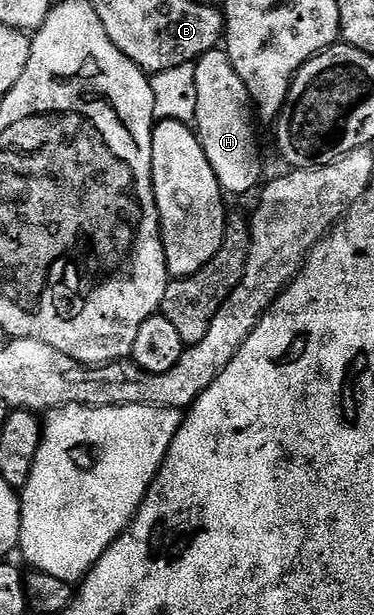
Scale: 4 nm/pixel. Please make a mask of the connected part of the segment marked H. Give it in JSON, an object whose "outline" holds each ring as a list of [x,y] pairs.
{"outline":[[[221,48],[199,58],[195,70],[197,106],[193,126],[204,155],[224,193],[245,194],[255,190],[261,182],[261,158],[255,149],[255,120],[246,85]]]}

